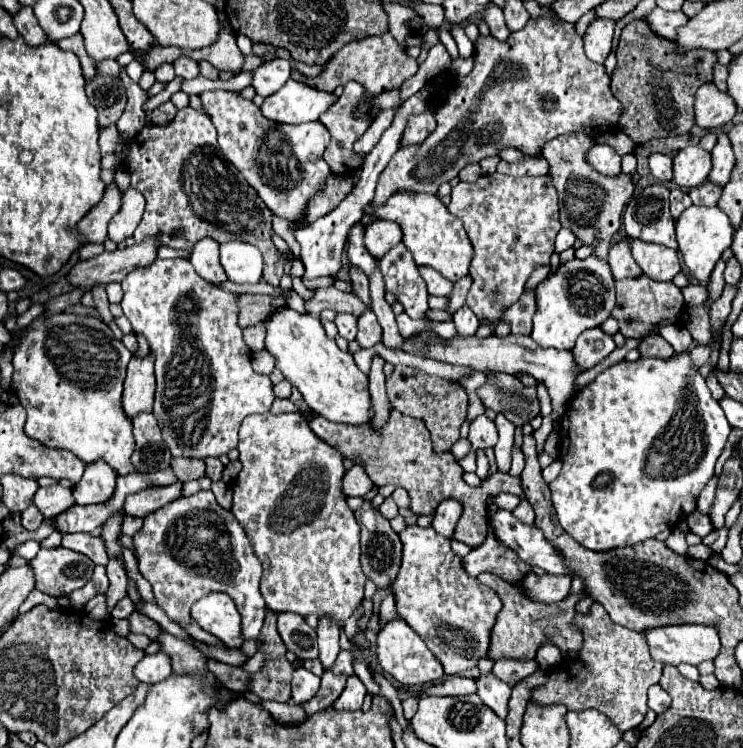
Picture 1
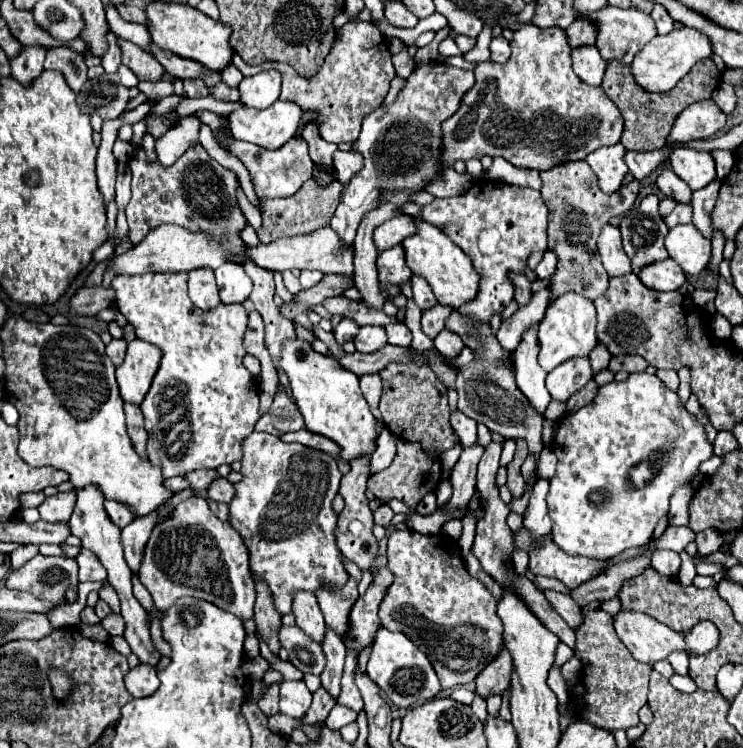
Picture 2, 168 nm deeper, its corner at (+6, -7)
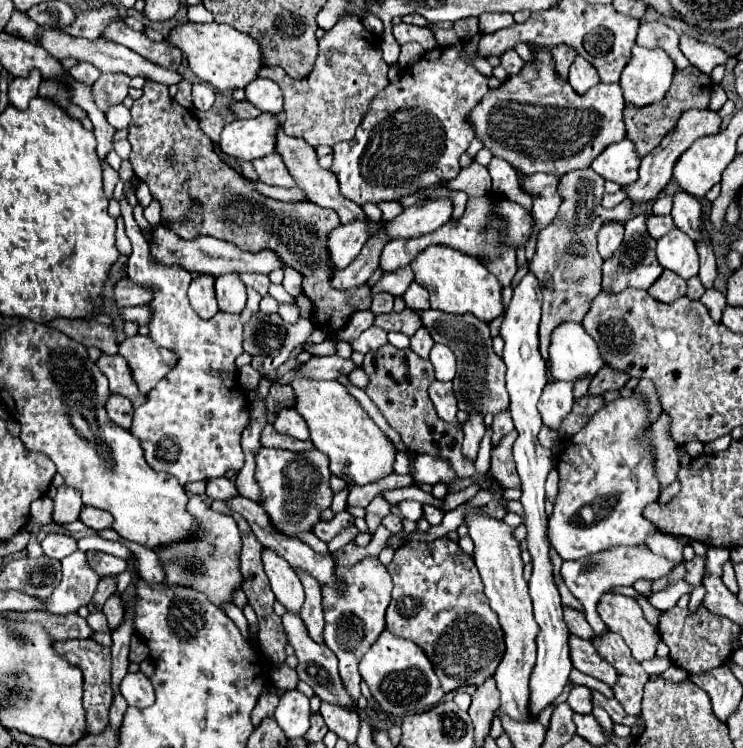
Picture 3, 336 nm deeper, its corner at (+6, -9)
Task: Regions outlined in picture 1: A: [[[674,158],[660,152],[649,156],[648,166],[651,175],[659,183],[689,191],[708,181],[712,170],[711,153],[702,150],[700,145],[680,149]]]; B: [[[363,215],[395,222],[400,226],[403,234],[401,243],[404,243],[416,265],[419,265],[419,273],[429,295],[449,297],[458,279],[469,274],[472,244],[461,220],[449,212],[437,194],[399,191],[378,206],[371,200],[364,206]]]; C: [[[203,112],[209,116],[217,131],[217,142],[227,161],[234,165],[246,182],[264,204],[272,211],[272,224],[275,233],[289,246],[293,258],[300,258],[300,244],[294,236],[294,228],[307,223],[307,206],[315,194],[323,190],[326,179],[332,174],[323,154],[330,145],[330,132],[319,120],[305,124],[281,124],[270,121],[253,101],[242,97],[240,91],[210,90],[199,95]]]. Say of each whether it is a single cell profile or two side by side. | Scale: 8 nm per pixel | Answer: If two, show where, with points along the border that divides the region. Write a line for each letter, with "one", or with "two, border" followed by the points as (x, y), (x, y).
A: two, border (673, 158), (672, 175), (668, 183)
B: two, border (419, 266), (427, 265), (433, 267), (454, 283)
C: two, border (272, 215), (275, 214), (283, 217), (293, 228)

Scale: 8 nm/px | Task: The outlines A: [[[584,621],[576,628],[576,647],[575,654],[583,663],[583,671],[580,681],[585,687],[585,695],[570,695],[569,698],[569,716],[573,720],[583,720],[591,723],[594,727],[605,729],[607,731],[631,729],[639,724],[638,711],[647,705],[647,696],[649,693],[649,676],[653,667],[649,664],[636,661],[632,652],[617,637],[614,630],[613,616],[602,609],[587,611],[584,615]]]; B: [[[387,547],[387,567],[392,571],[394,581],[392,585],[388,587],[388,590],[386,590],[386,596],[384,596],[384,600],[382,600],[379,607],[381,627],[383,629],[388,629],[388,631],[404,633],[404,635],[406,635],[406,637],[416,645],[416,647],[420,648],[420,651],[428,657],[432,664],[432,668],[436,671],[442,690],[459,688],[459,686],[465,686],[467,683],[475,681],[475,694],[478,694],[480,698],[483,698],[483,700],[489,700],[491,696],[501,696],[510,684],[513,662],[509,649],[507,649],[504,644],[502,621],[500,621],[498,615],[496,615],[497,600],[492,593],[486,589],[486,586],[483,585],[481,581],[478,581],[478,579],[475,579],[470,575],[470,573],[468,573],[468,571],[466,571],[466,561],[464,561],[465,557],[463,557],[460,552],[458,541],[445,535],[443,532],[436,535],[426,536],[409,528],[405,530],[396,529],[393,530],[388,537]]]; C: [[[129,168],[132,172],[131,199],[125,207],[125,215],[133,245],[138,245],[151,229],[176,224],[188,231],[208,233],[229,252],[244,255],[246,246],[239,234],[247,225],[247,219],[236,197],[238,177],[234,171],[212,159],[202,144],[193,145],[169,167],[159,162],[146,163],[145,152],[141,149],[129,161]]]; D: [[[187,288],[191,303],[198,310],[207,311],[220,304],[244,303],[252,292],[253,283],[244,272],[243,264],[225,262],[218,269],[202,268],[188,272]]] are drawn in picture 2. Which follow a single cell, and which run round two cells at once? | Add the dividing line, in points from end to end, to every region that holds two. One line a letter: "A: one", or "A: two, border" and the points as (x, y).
A: one
B: two, border (504, 645), (499, 650), (499, 653), (478, 674), (475, 680)
C: one
D: two, border (215, 270), (214, 280), (221, 303)

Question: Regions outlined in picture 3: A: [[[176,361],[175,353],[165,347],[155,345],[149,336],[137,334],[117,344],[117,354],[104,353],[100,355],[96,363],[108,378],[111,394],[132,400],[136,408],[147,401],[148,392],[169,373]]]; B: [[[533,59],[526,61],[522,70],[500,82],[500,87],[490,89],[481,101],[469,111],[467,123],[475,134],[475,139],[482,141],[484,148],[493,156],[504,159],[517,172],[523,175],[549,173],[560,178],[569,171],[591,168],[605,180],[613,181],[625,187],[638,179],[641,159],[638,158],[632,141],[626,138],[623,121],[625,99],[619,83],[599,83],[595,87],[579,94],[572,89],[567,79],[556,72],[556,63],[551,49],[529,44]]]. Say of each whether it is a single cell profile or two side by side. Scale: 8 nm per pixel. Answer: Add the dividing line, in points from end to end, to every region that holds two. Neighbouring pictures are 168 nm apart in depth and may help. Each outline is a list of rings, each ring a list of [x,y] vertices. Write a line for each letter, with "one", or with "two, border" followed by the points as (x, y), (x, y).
A: two, border (117, 354), (127, 362), (132, 381), (146, 395)
B: two, border (625, 138), (610, 144), (590, 164), (591, 167)

